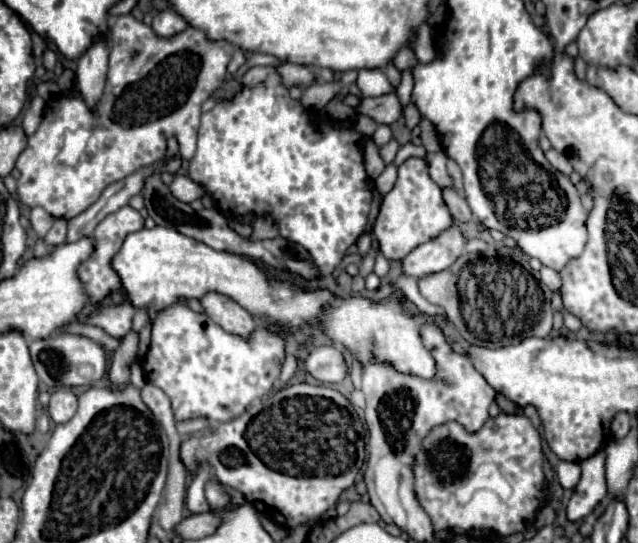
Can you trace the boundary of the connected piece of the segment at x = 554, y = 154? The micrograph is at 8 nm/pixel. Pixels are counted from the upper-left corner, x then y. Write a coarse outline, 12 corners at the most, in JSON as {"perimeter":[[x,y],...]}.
{"perimeter":[[557,150],[545,152],[549,164],[563,172],[571,174],[573,166]]}

